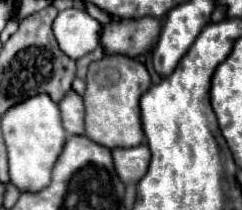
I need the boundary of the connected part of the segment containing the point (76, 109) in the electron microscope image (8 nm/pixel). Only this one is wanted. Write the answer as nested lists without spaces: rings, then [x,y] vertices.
[[[73,89],[67,91],[67,95],[59,101],[59,111],[61,111],[61,121],[67,133],[71,135],[83,135],[83,97],[75,93]]]

